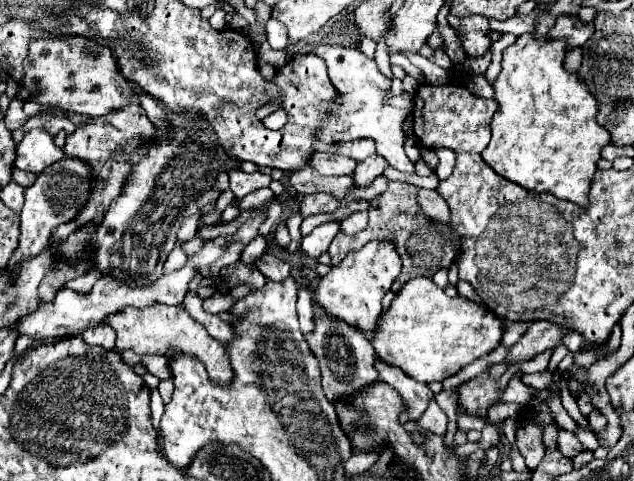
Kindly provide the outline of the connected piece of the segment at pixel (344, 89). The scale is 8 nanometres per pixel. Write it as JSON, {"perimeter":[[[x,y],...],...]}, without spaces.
{"perimeter":[[[321,44],[313,48],[309,54],[321,56],[327,62],[331,82],[337,90],[335,106],[329,112],[327,122],[317,126],[315,138],[323,142],[345,142],[345,140],[357,140],[357,138],[373,138],[377,144],[377,152],[389,162],[389,166],[401,170],[401,172],[415,172],[413,162],[407,158],[403,150],[405,134],[401,130],[401,124],[409,116],[405,109],[389,106],[385,110],[385,96],[391,88],[391,82],[377,70],[375,60],[365,62],[365,54],[359,48],[343,48],[343,46],[327,46]]]}

